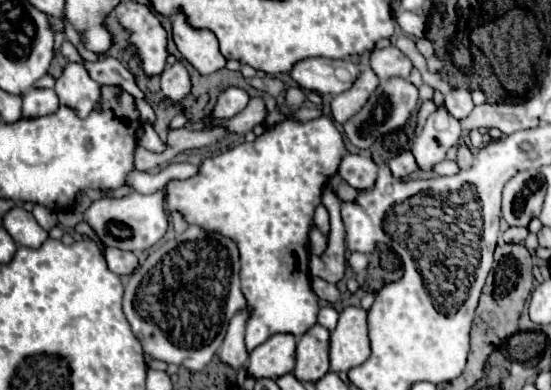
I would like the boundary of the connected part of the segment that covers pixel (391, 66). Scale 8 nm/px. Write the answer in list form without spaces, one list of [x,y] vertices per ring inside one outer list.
[[[388,45],[386,49],[374,49],[370,57],[370,67],[380,77],[380,81],[386,81],[390,77],[406,79],[414,69],[412,61],[394,45]]]

